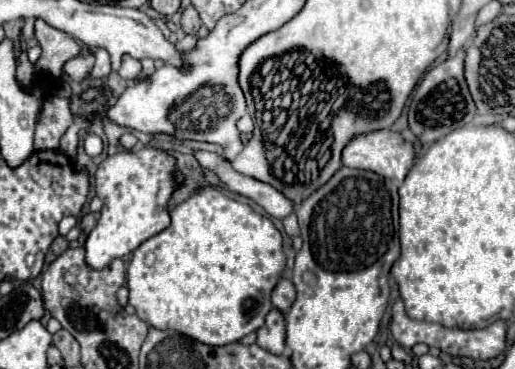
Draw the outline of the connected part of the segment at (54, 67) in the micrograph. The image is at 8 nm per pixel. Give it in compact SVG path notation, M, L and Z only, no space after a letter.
M41 19L35 21L35 39L41 47L41 57L35 63L35 73L39 77L49 75L49 79L57 81L61 77L65 61L73 59L81 51L81 47L71 35L47 25Z

